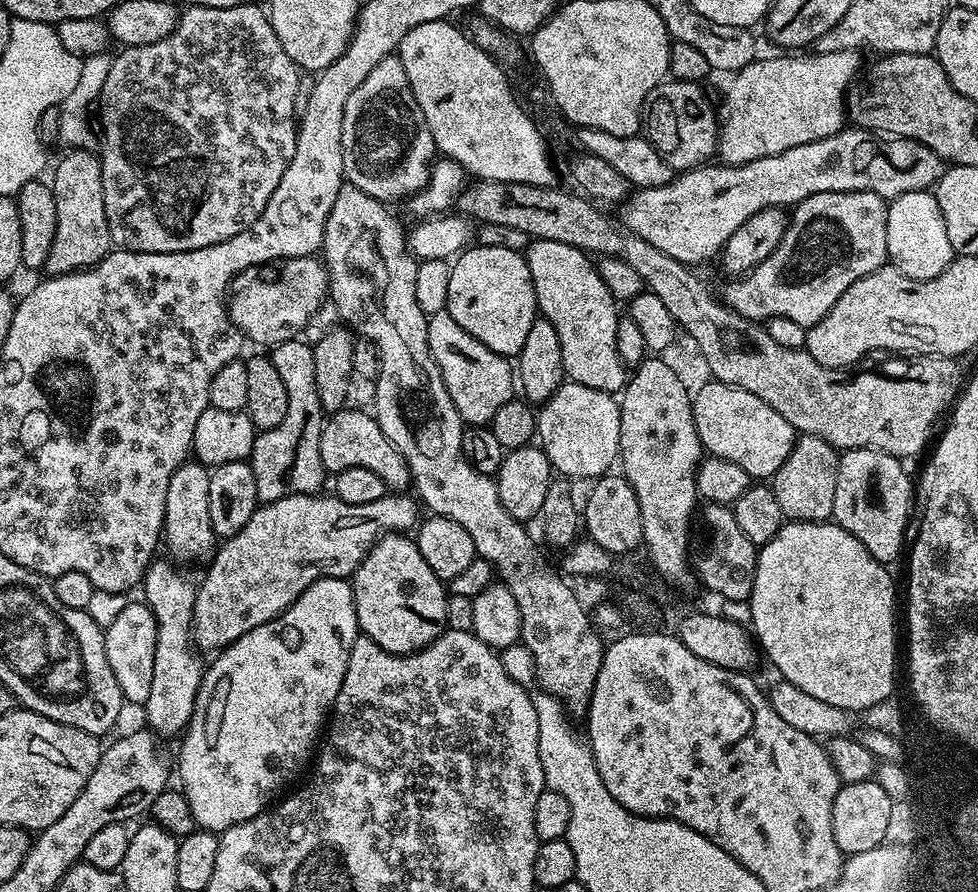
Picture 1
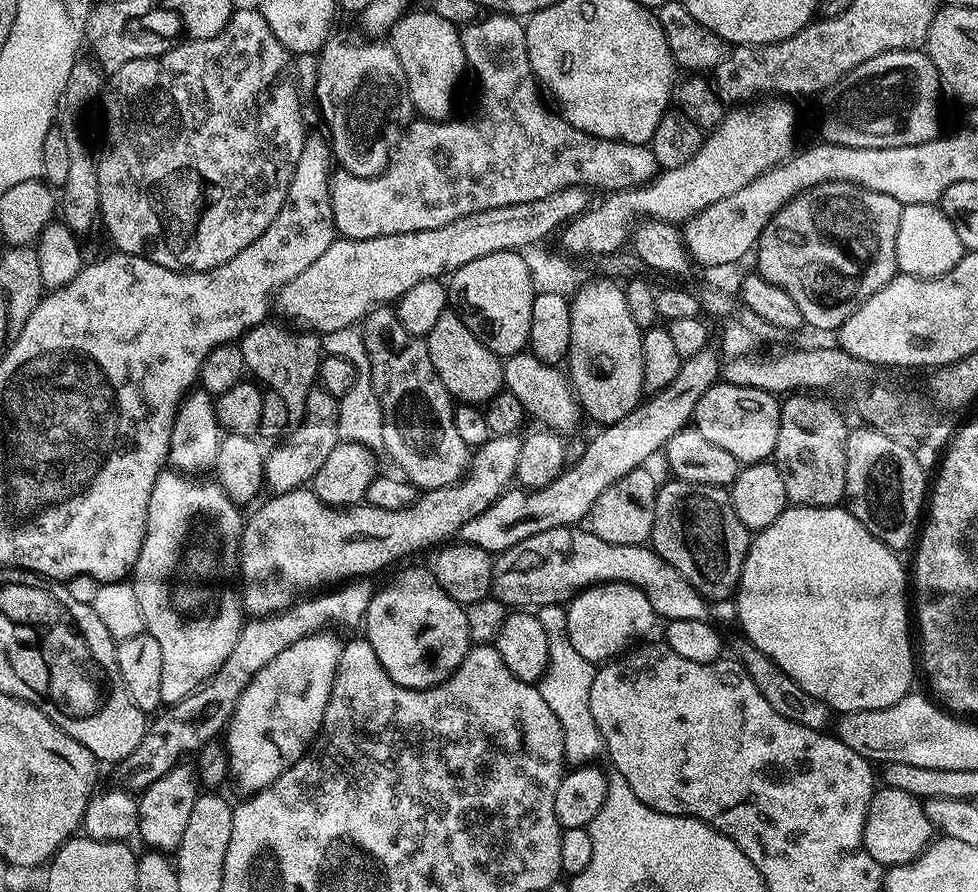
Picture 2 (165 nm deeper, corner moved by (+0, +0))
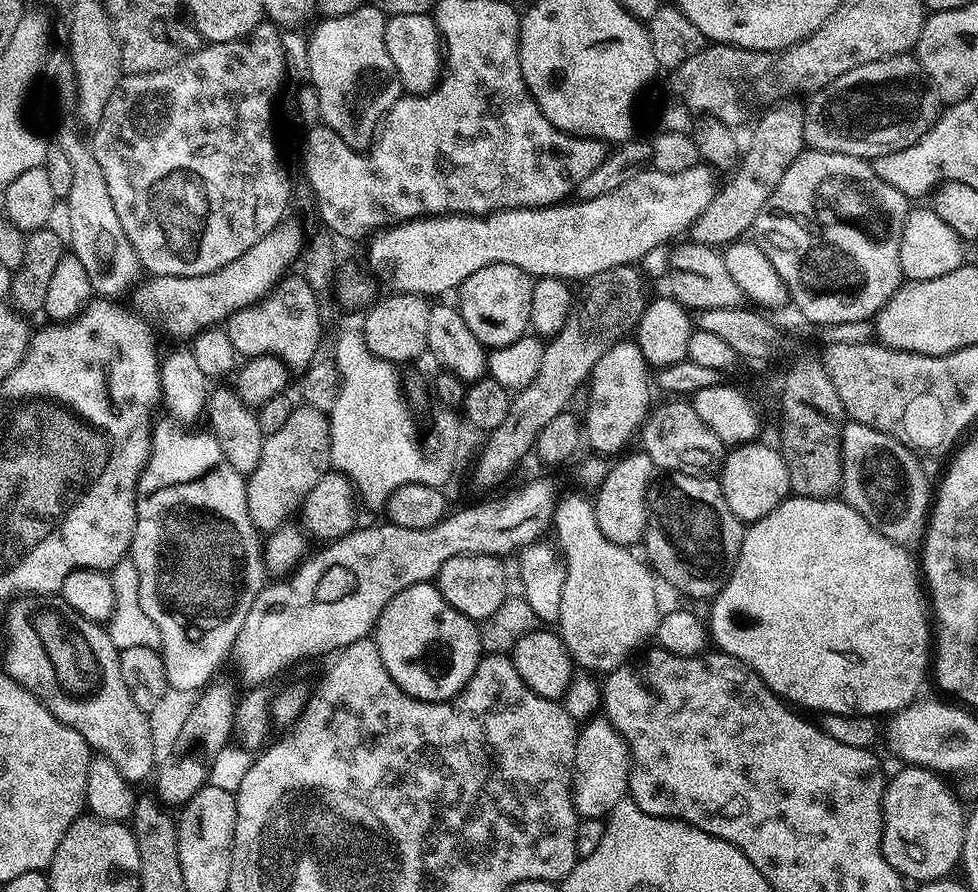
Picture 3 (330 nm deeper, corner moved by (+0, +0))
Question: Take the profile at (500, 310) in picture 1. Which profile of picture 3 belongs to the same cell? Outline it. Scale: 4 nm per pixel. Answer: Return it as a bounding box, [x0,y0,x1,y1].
[458,264,533,349]

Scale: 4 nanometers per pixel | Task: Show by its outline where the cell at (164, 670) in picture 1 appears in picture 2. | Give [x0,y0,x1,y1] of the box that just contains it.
[131,470,246,706]

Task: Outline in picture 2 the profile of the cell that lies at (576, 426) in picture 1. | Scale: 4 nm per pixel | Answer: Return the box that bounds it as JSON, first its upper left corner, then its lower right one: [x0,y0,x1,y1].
[504,351,582,434]

